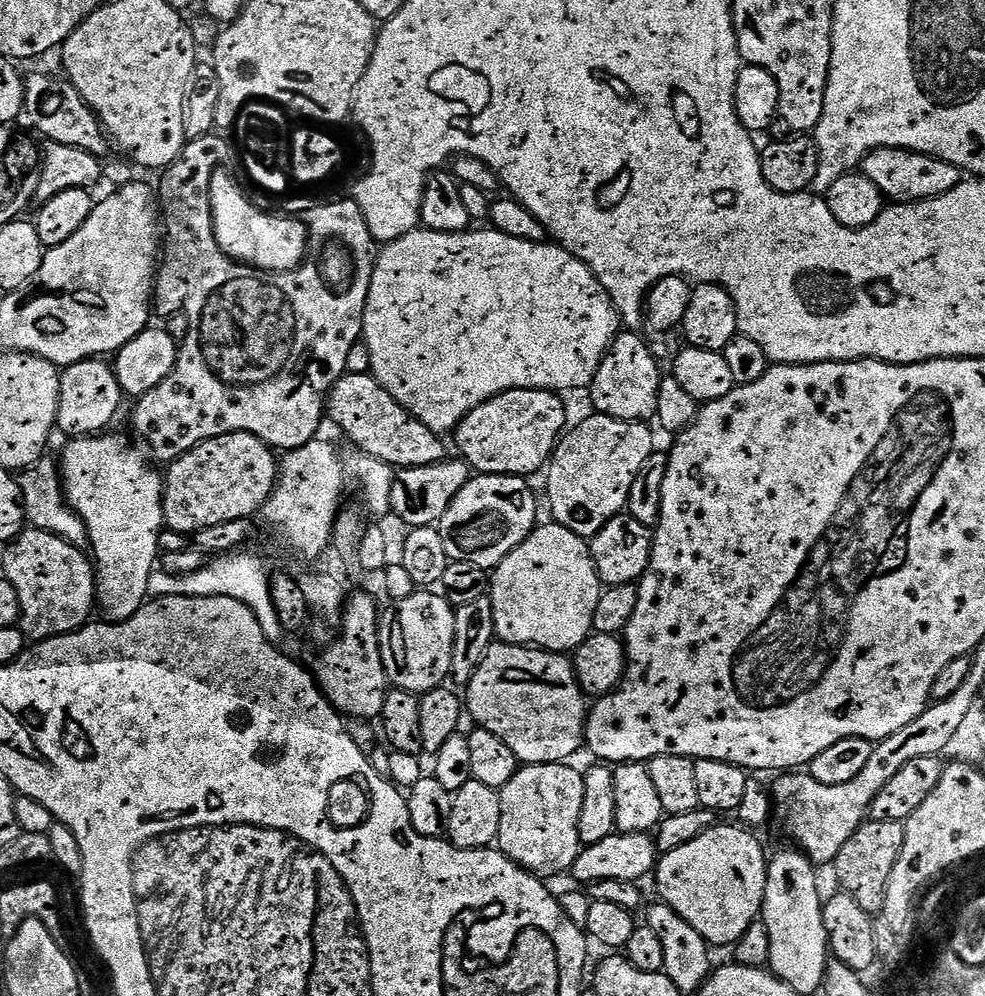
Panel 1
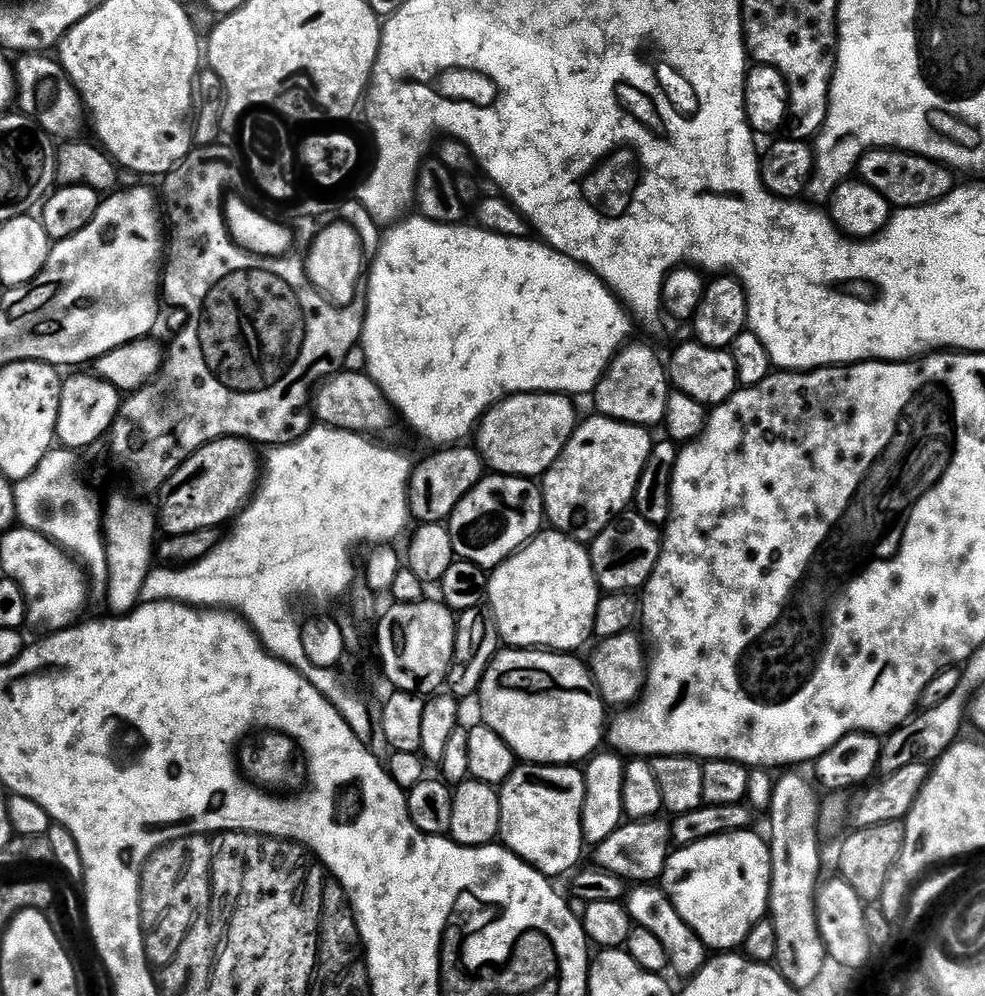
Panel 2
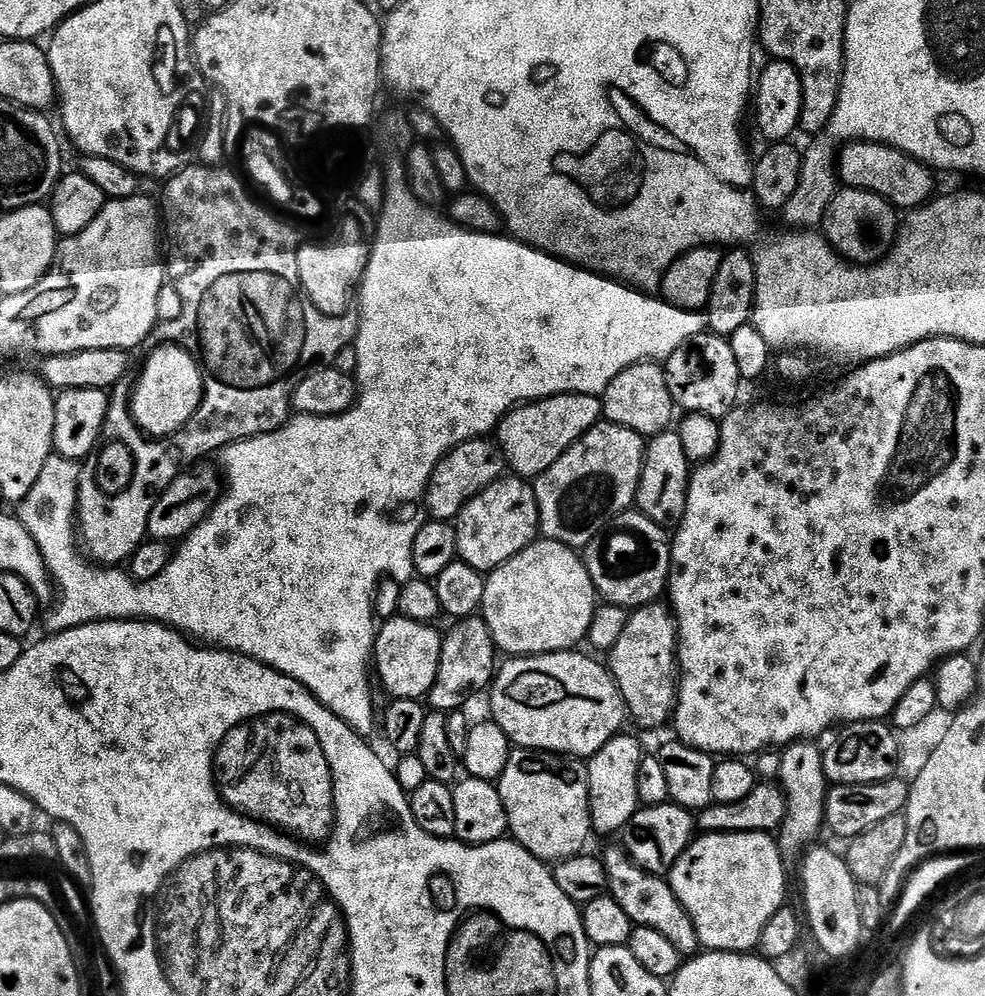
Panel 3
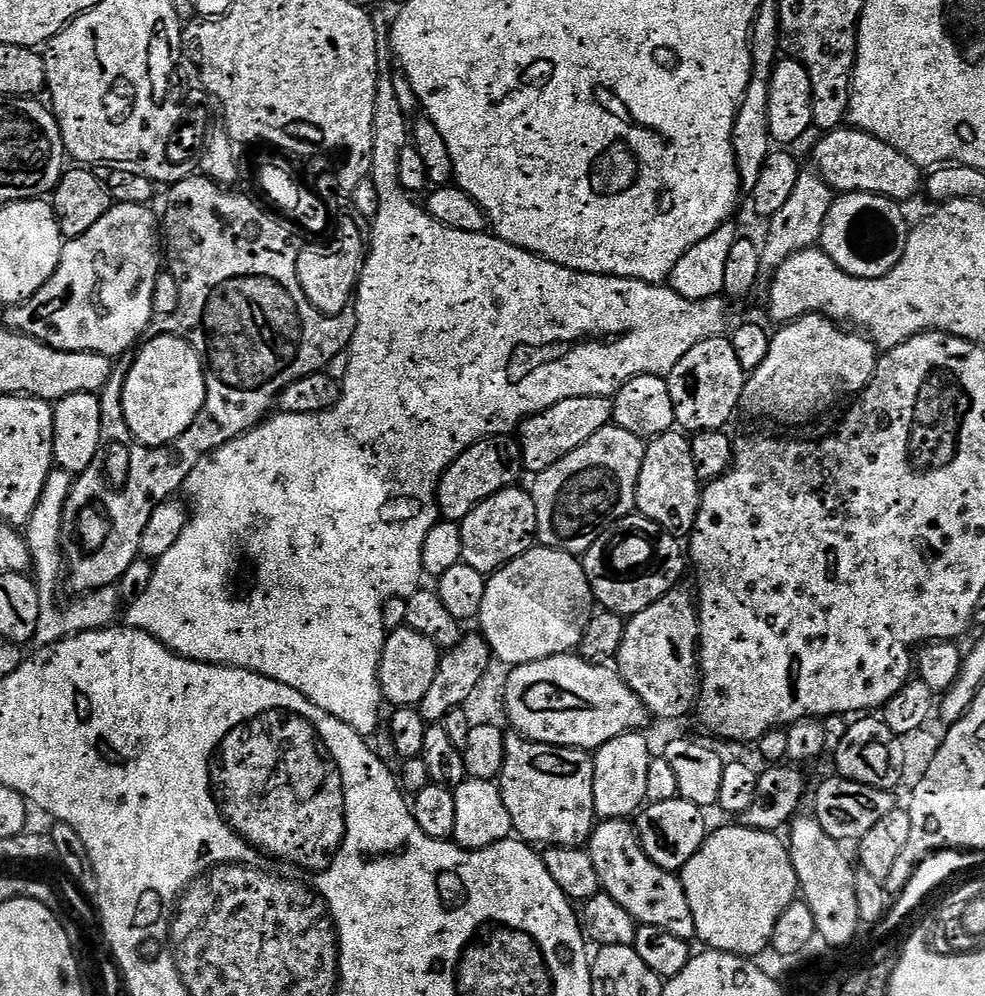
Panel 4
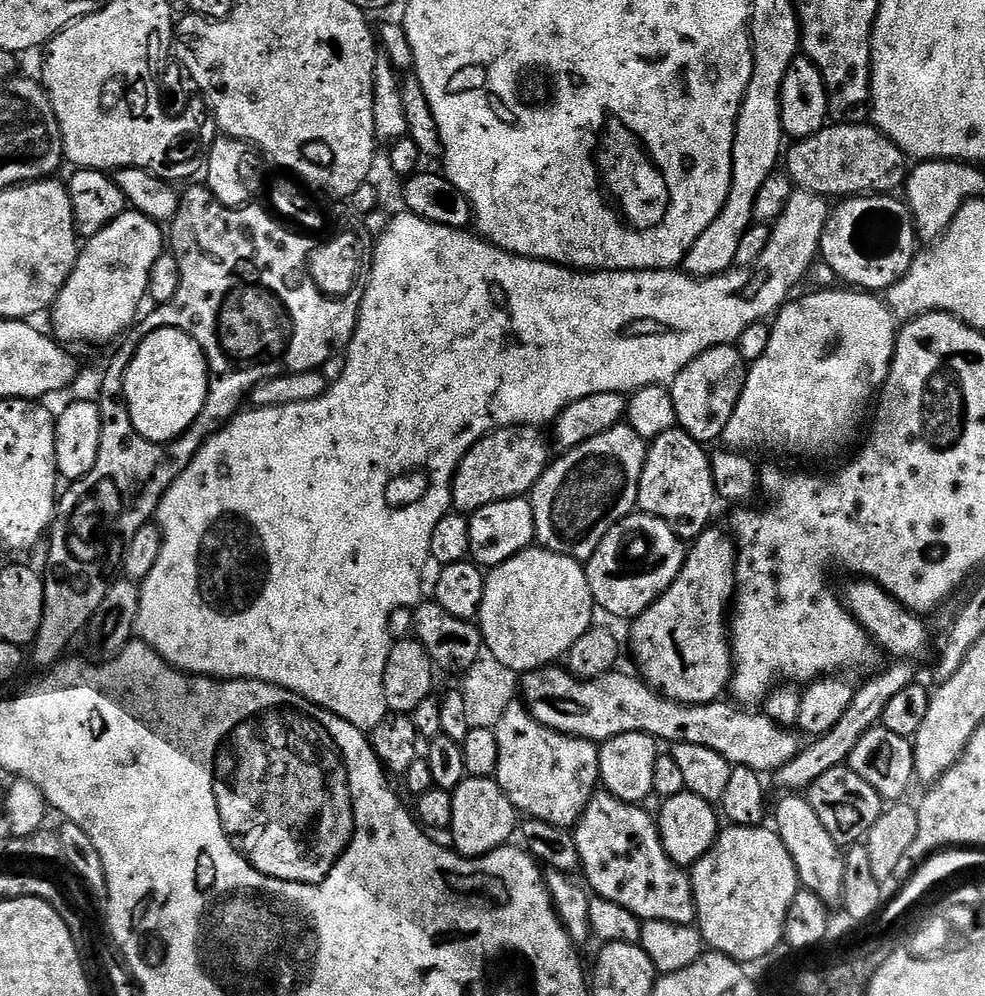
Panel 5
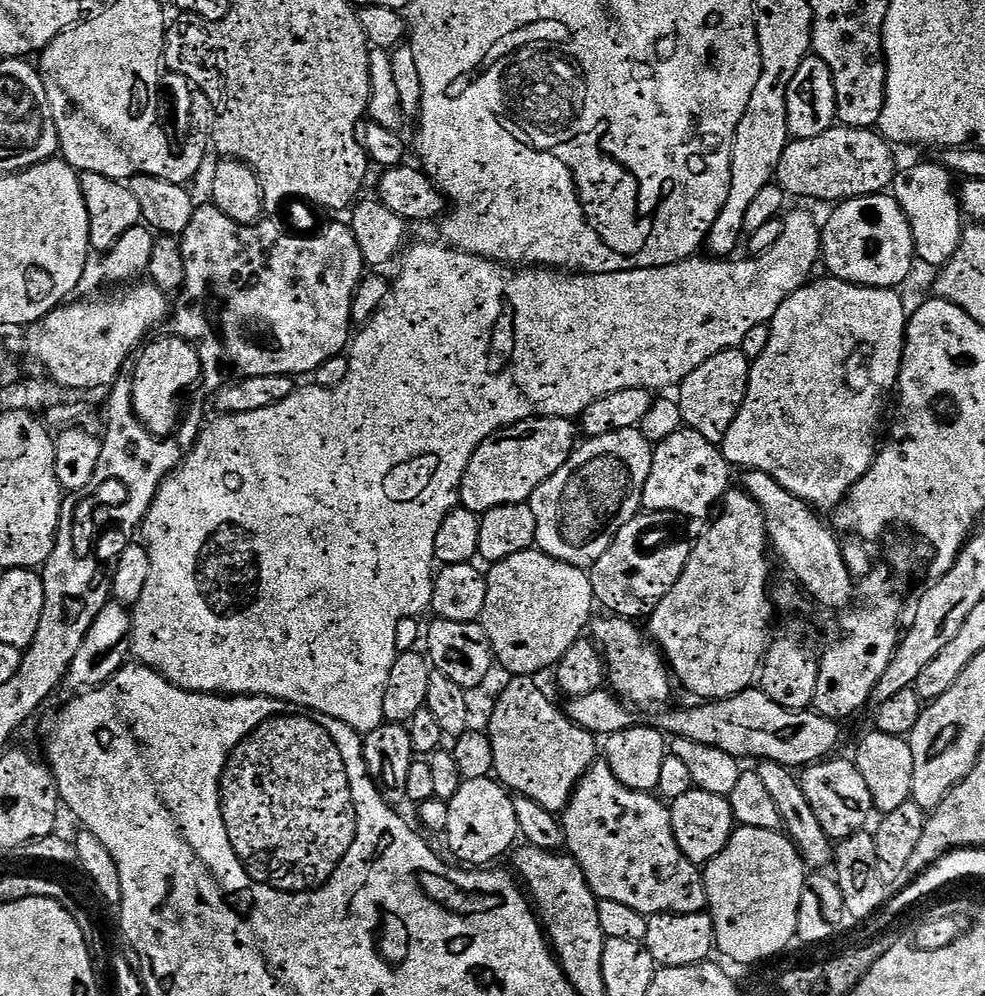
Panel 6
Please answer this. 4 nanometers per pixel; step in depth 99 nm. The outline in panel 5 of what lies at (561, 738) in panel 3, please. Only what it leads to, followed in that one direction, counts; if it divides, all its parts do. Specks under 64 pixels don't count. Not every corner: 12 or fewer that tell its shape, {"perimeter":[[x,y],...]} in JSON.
{"perimeter":[[613,670],[523,677],[535,720],[603,742],[641,732],[771,773],[795,731],[732,702],[675,704]]}

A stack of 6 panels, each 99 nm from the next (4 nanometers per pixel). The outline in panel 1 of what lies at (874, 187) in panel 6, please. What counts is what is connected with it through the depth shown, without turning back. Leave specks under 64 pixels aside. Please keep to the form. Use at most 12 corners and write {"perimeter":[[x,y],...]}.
{"perimeter":[[873,148],[862,174],[889,201],[916,204],[960,184],[958,166]]}

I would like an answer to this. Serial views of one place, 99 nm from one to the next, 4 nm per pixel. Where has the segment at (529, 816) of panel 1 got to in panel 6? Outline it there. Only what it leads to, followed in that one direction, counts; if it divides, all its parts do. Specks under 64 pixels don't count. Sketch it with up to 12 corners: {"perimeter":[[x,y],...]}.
{"perimeter":[[513,678],[494,706],[494,776],[563,813],[593,733]]}

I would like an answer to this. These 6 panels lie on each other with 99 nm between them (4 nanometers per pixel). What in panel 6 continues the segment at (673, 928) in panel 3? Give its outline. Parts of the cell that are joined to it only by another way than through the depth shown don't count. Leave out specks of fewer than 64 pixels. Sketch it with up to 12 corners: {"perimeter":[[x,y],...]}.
{"perimeter":[[600,758],[562,813],[600,900],[708,908],[659,795]]}

